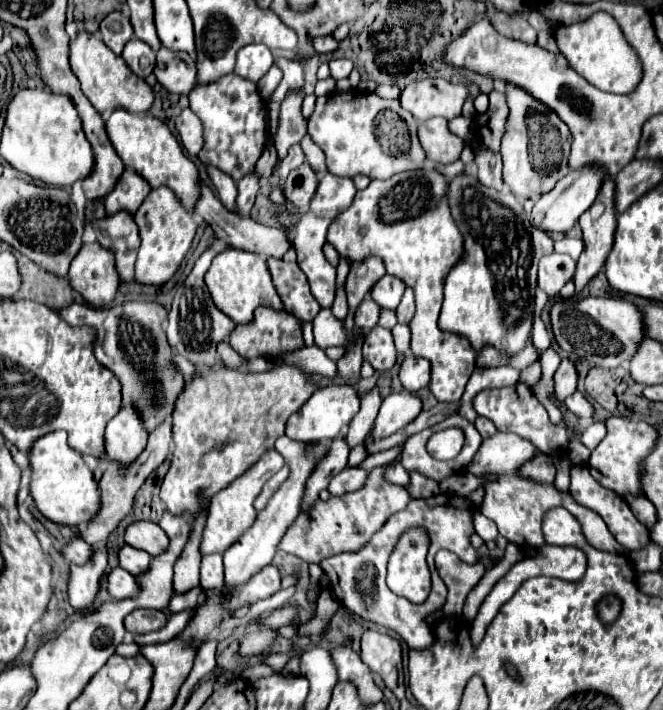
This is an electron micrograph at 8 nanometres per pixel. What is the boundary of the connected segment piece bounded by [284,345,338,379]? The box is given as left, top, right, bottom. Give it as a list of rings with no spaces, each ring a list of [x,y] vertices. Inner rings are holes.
[[[312,345],[312,347],[304,347],[296,353],[290,353],[284,363],[292,363],[292,365],[300,365],[304,367],[306,371],[312,371],[312,373],[320,373],[320,375],[330,375],[336,377],[334,373],[338,371],[336,363],[332,359],[326,357],[326,353],[318,347],[318,345]]]

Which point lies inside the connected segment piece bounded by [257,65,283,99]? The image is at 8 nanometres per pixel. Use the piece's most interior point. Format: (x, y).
(266, 86)

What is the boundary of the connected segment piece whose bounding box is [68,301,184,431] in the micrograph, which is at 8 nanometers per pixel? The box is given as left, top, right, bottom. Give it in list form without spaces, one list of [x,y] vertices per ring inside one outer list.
[[[128,301],[124,305],[116,305],[110,309],[94,309],[86,303],[72,303],[68,307],[68,325],[88,325],[96,329],[96,339],[94,339],[94,357],[108,367],[110,371],[116,373],[116,377],[122,383],[122,399],[132,401],[140,413],[144,415],[146,429],[152,431],[160,421],[164,421],[168,415],[172,415],[176,397],[184,389],[184,377],[172,367],[172,355],[168,349],[168,341],[164,337],[162,321],[166,317],[166,309],[160,303],[146,303],[146,301]]]

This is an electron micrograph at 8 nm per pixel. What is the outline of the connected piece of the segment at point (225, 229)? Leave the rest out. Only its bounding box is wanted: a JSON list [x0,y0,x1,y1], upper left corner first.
[194,181,294,259]

